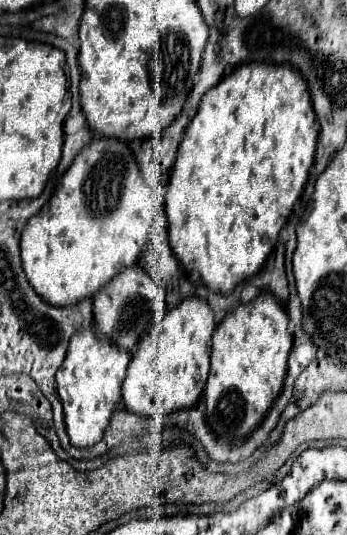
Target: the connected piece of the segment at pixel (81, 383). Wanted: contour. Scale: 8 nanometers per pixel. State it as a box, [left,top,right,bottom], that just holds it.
[57,327,129,449]

